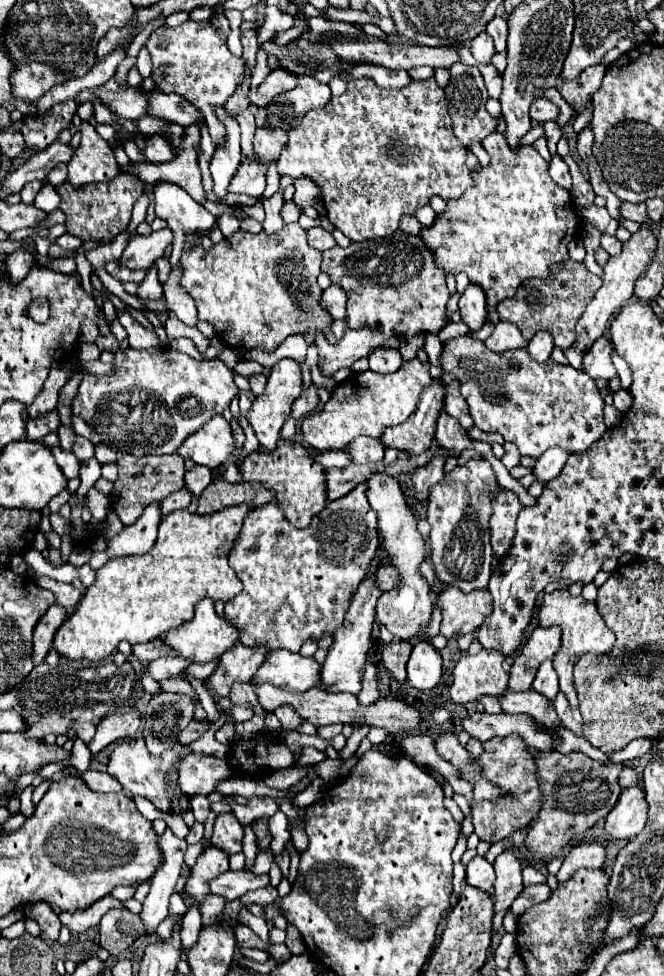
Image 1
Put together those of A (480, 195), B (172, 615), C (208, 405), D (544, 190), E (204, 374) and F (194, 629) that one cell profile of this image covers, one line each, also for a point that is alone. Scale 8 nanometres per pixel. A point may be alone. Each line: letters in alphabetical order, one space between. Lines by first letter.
A D
B
C E
F

